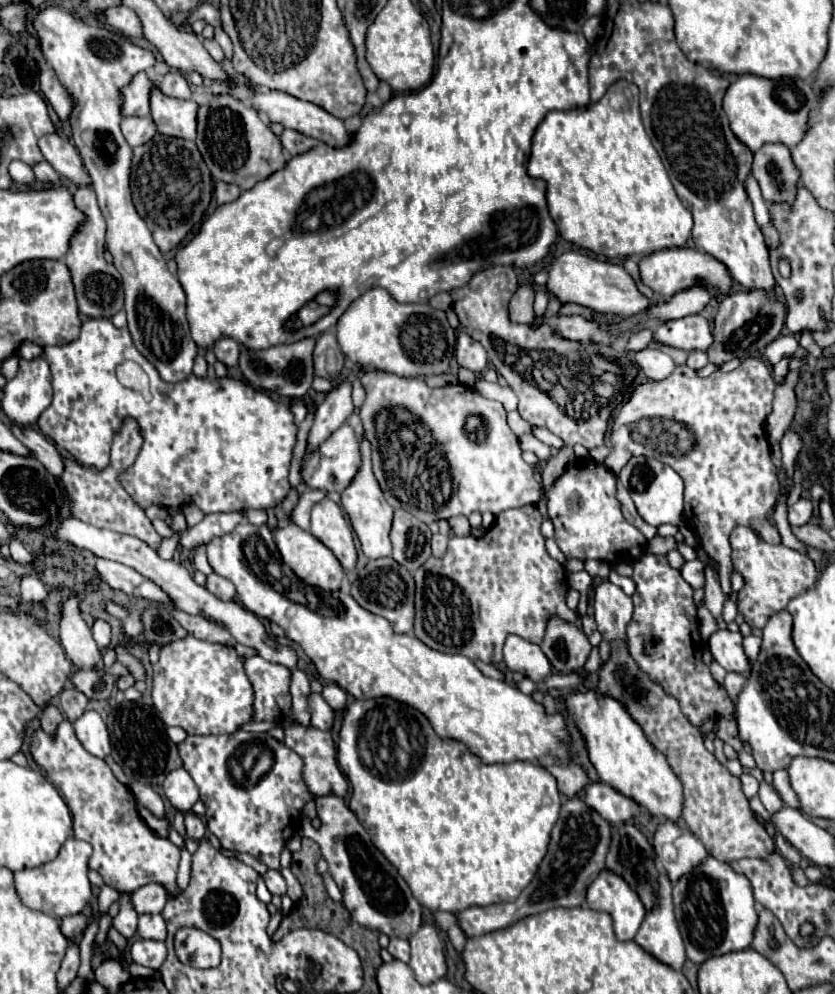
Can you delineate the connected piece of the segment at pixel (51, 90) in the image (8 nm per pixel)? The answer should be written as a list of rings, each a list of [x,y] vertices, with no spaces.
[[[53,69],[41,71],[41,91],[47,97],[47,101],[53,105],[53,109],[57,111],[59,119],[67,121],[71,111],[73,111],[73,107],[75,107],[75,101],[67,93],[67,89],[59,83],[59,79],[55,77]]]

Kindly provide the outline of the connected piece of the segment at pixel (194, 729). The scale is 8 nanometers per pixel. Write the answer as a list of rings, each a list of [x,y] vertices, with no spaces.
[[[187,635],[181,641],[173,641],[161,649],[159,661],[153,665],[153,705],[167,727],[181,727],[187,731],[187,735],[233,733],[241,725],[253,721],[253,689],[243,669],[243,659],[235,653],[233,647],[209,643],[193,635]]]

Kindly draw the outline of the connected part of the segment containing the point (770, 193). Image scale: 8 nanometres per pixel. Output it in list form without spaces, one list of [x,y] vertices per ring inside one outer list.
[[[783,143],[763,145],[755,153],[753,175],[759,181],[763,199],[767,203],[795,201],[795,189],[799,185],[799,171],[791,159],[789,149]]]

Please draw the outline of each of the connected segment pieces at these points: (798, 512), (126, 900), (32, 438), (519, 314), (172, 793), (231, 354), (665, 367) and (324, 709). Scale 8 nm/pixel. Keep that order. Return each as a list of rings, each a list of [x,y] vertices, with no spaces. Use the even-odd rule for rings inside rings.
[[[801,497],[797,503],[789,505],[789,523],[791,525],[805,525],[813,517],[813,503],[807,497]]]
[[[121,893],[119,895],[119,915],[113,919],[113,927],[125,937],[125,939],[133,939],[135,931],[137,931],[137,913],[135,907],[131,905],[131,897],[129,893]]]
[[[11,425],[11,431],[27,449],[31,449],[31,453],[45,465],[45,469],[51,475],[59,477],[63,473],[61,455],[57,453],[55,445],[49,443],[41,431],[31,429],[31,427],[21,427],[21,425]]]
[[[519,285],[509,303],[509,317],[513,323],[527,323],[527,325],[535,323],[533,297],[535,297],[533,285]]]
[[[175,769],[167,775],[163,783],[163,793],[169,799],[169,803],[181,813],[191,811],[191,807],[199,799],[199,789],[185,769]]]
[[[221,337],[215,341],[213,351],[217,355],[217,359],[221,363],[225,363],[227,367],[235,367],[239,361],[239,343],[231,337]]]
[[[643,349],[637,353],[637,365],[645,371],[645,375],[653,381],[661,381],[661,379],[667,379],[673,371],[675,371],[675,363],[673,359],[659,351],[659,349]]]
[[[317,693],[309,695],[309,707],[311,707],[311,725],[317,729],[333,729],[335,723],[335,711],[325,703],[325,699]]]

